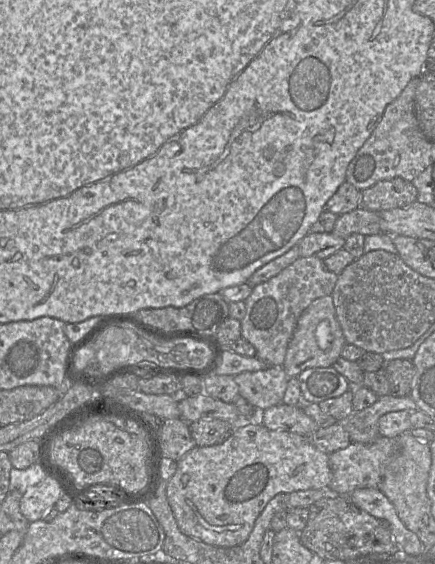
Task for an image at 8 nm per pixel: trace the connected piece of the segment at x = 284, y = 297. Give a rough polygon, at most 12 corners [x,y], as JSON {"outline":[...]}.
{"outline":[[299,257],[252,288],[241,337],[282,366],[300,315],[338,275]]}

